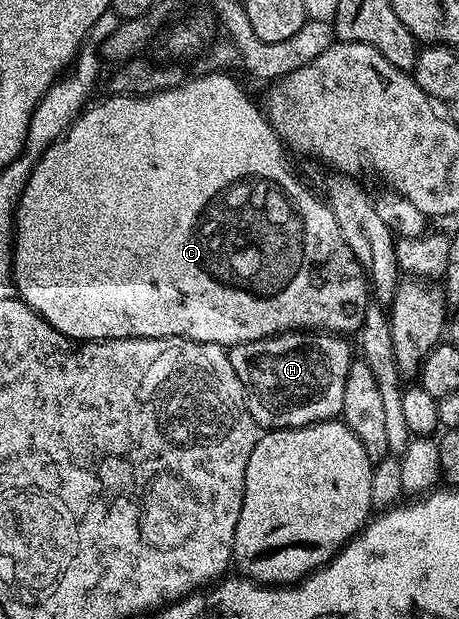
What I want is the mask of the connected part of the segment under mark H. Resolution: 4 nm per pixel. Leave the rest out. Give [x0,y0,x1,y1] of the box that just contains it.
[227,330,354,429]

